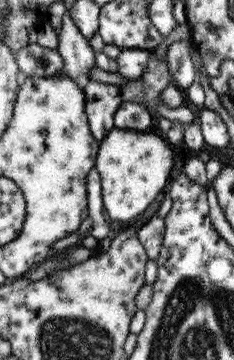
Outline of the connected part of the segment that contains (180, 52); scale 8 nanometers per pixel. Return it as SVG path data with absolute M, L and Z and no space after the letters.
M189 39L175 42L167 48L164 58L168 66L169 76L172 78L171 84L181 91L197 79L193 63L191 63L191 49L193 50L193 44Z

